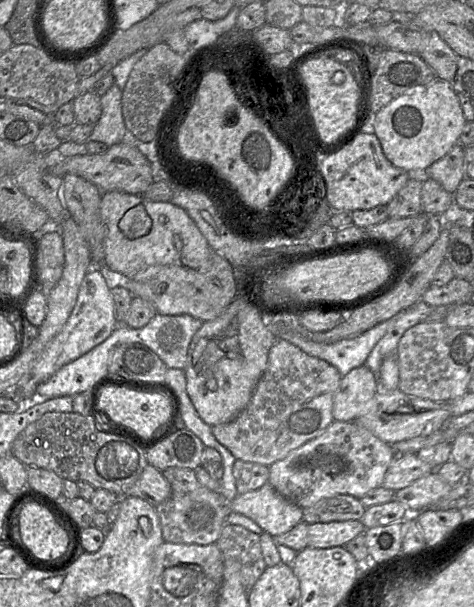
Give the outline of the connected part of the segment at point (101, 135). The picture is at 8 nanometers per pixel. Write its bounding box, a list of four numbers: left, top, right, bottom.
[88,84,127,147]

